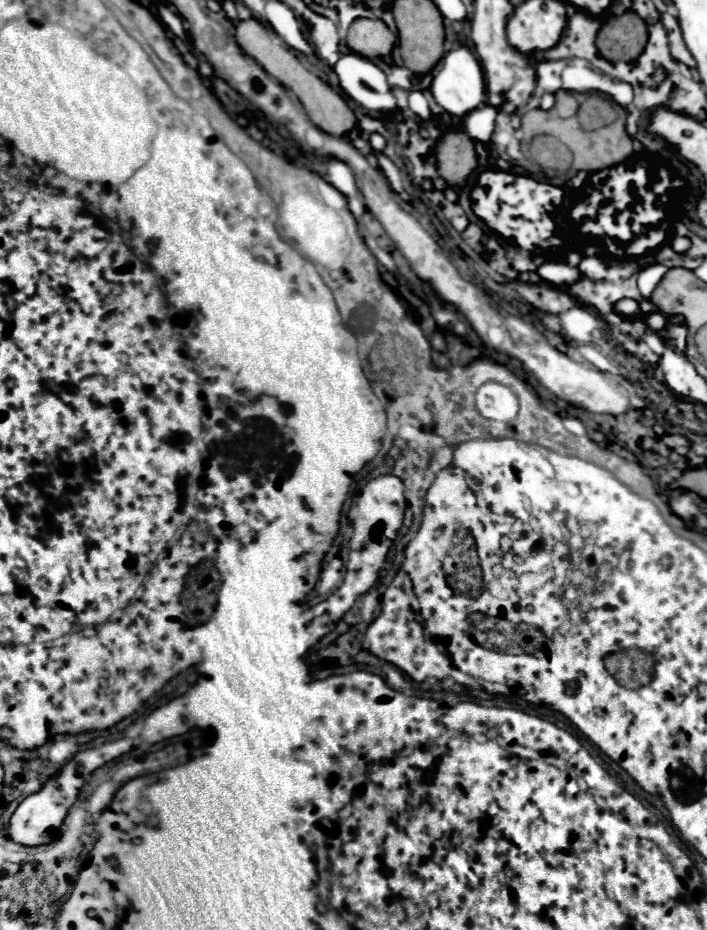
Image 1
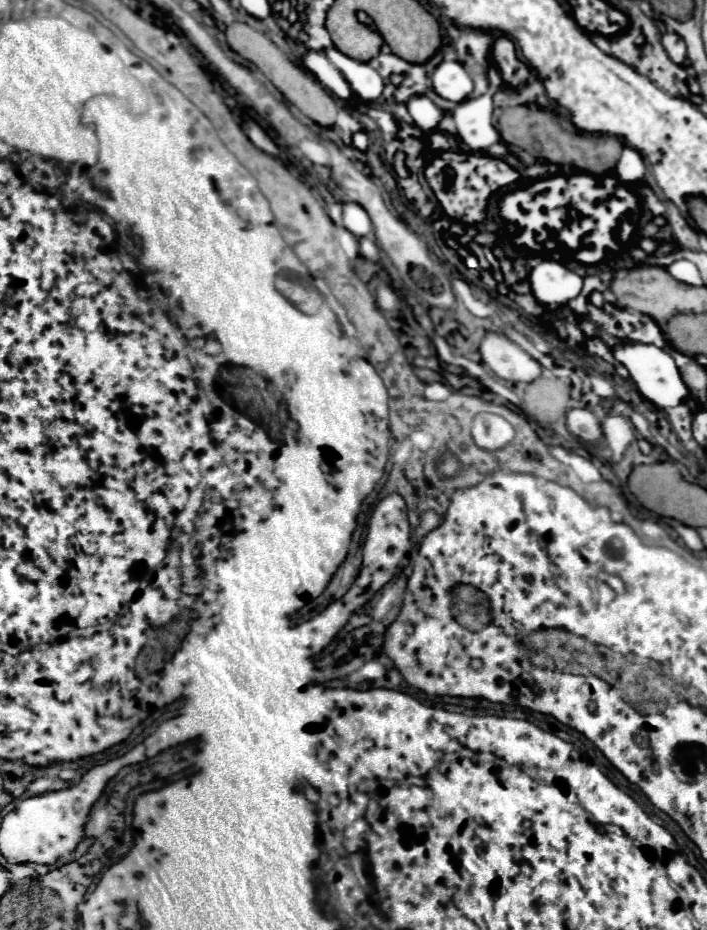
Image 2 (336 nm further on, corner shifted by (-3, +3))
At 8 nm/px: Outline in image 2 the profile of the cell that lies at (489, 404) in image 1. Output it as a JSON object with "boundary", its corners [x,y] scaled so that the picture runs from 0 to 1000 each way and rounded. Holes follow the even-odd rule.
{"boundary":[[[680,443],[669,452],[666,467],[678,482],[706,484],[726,473],[728,462],[711,447],[694,445],[694,443]]]}

